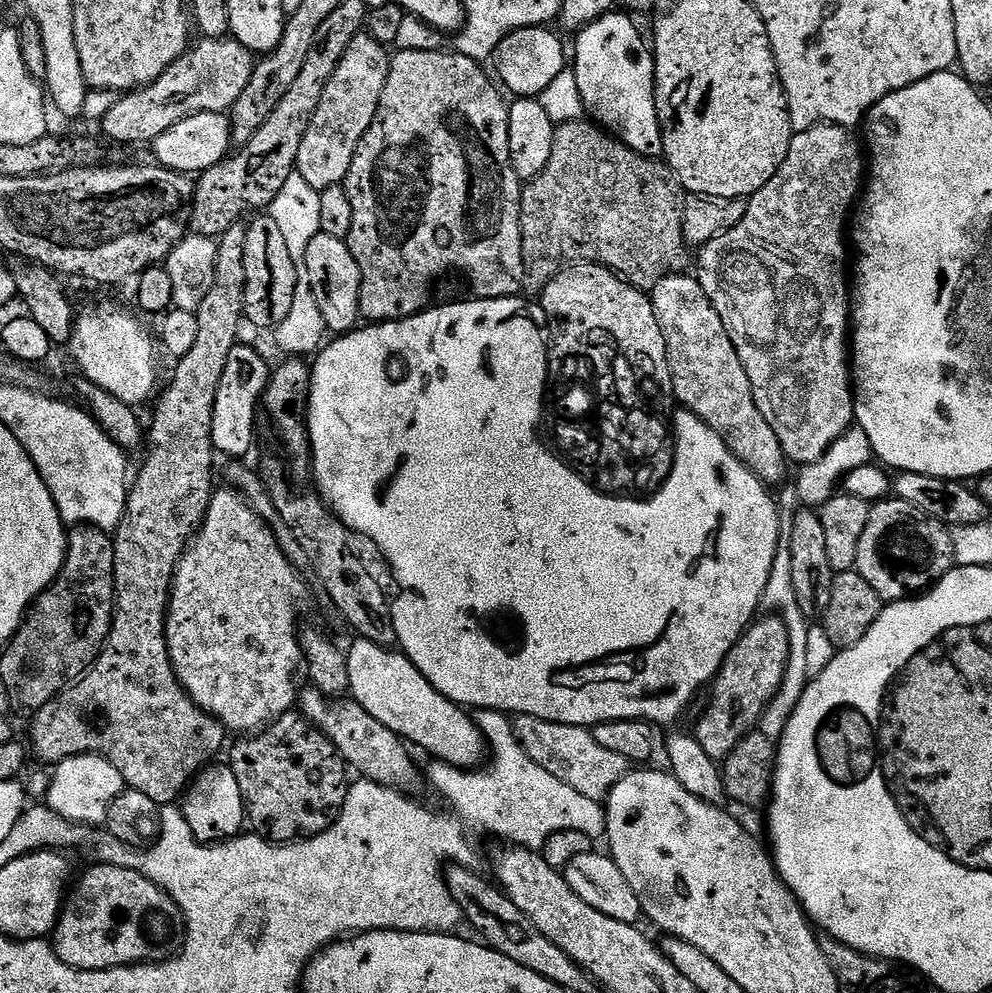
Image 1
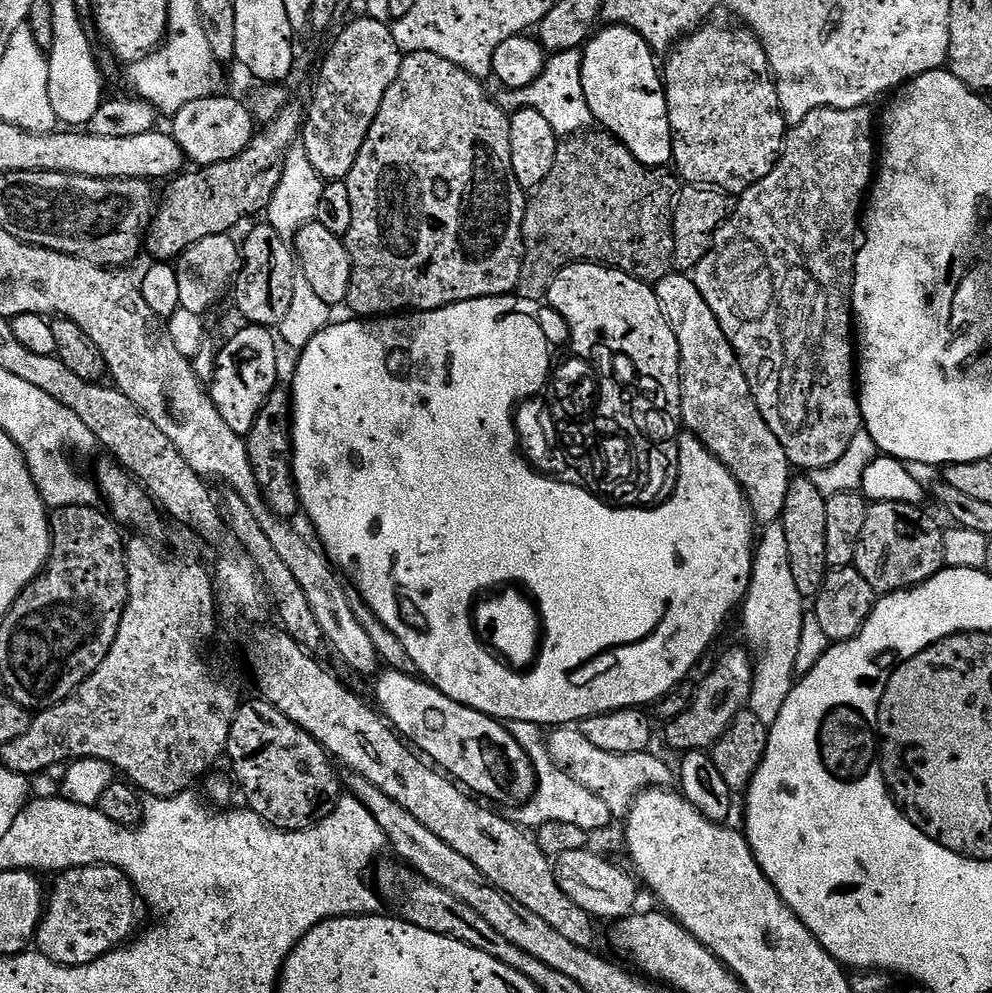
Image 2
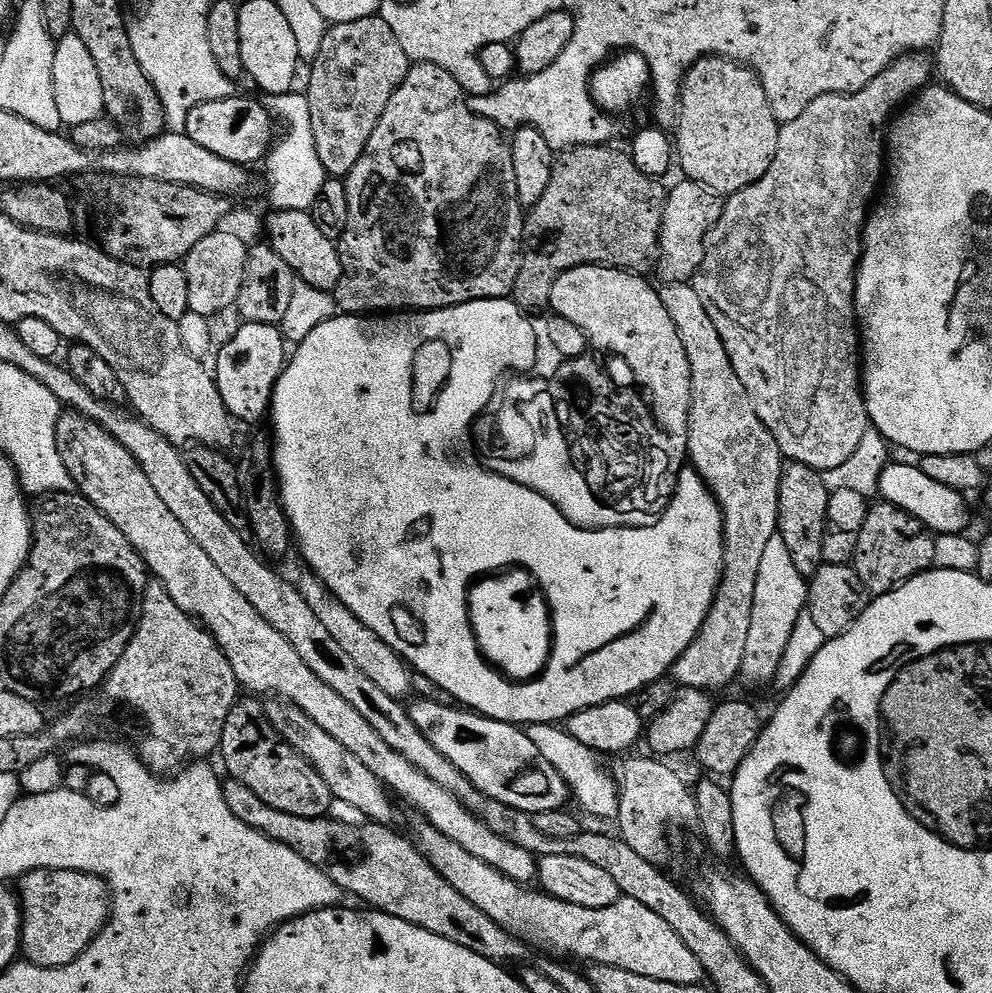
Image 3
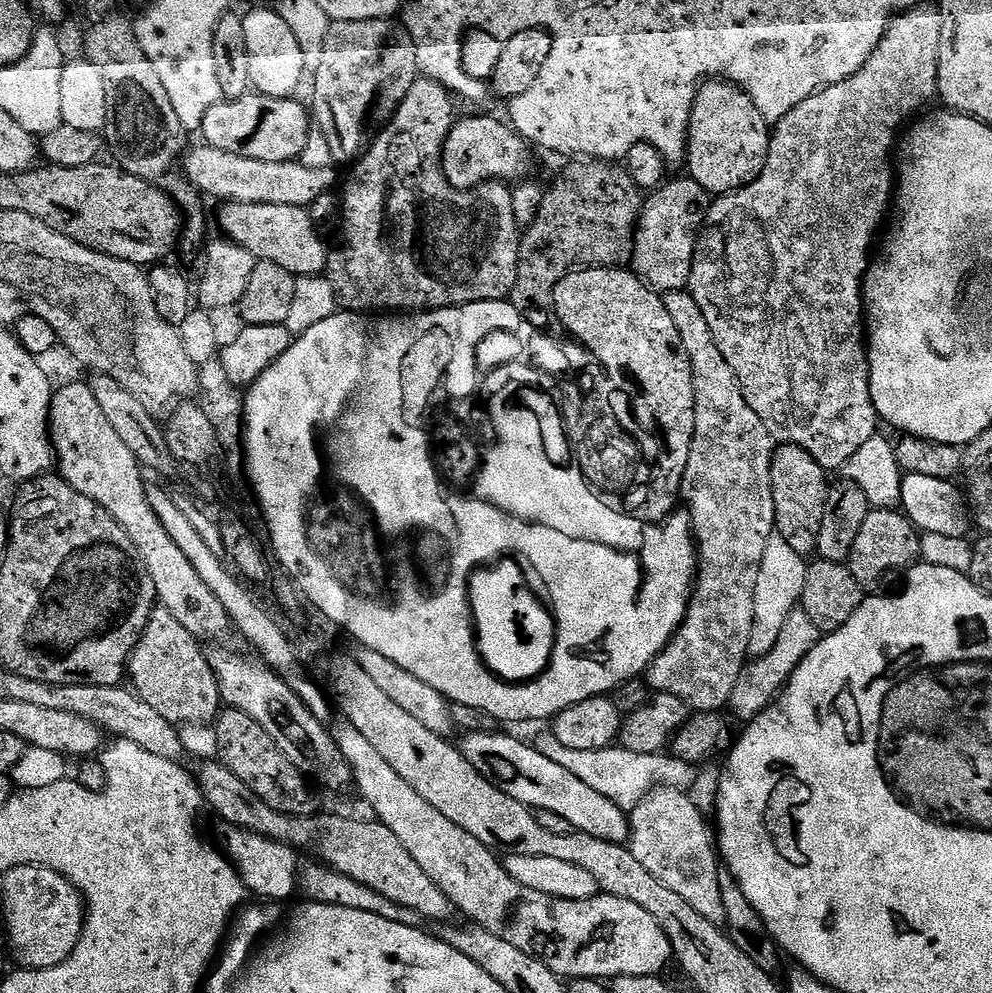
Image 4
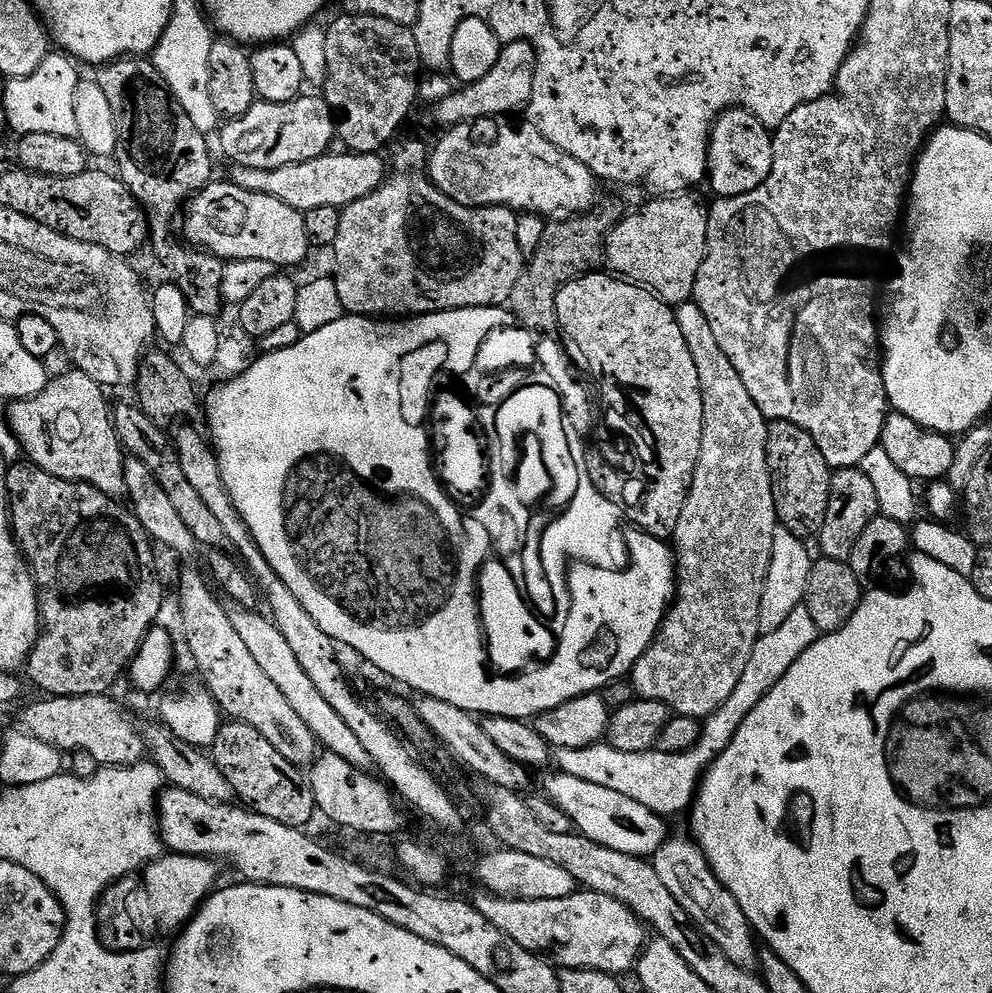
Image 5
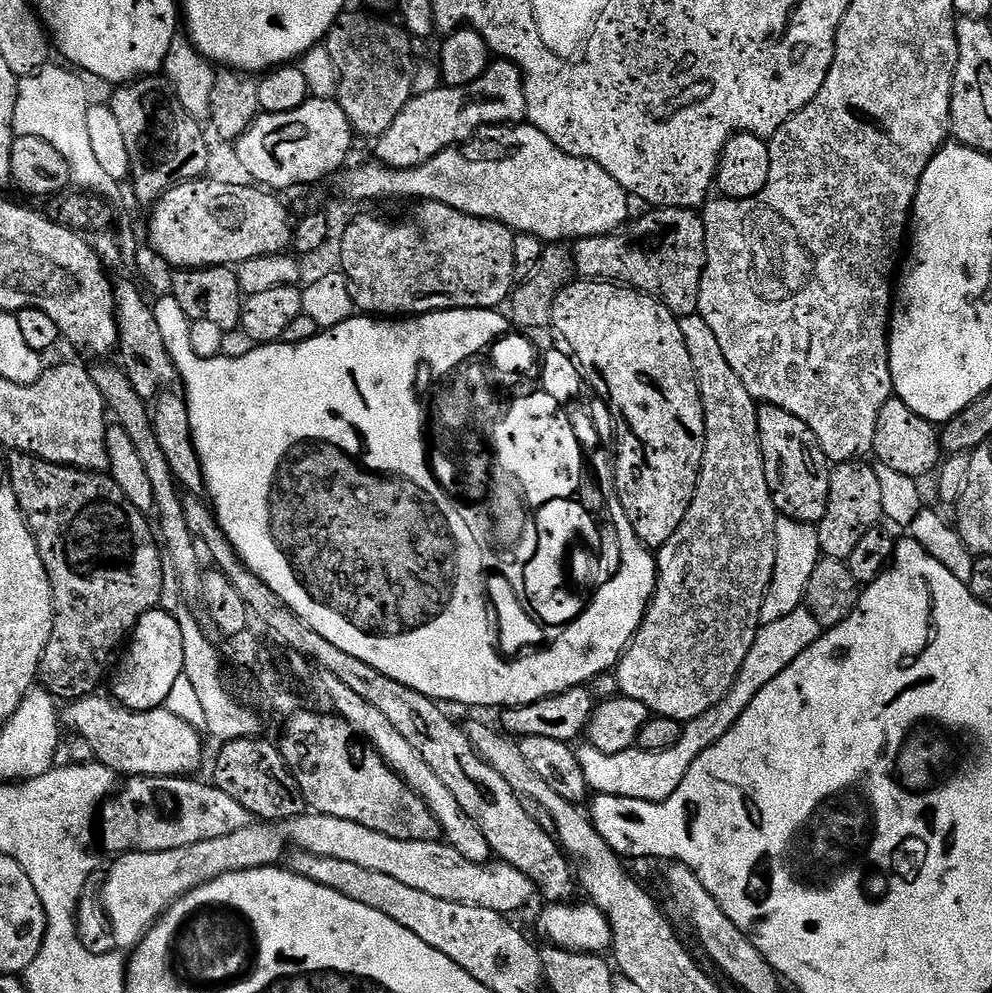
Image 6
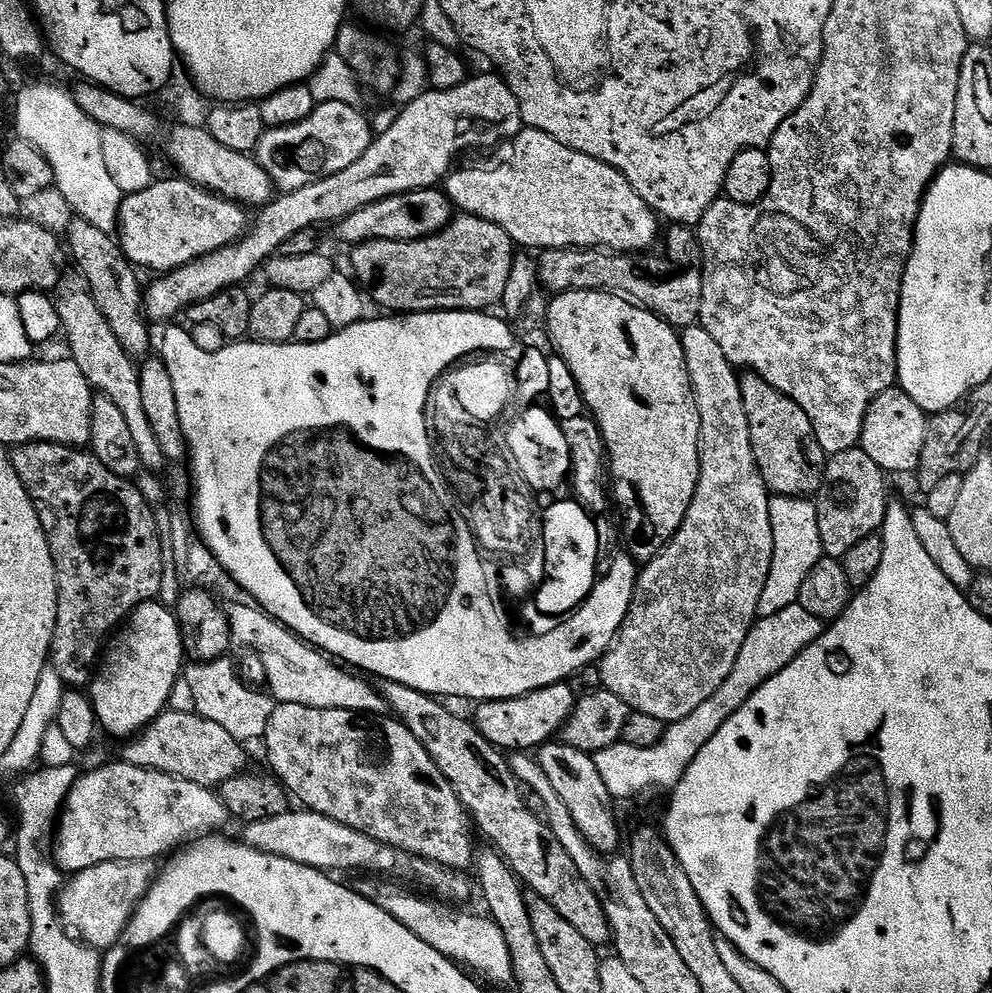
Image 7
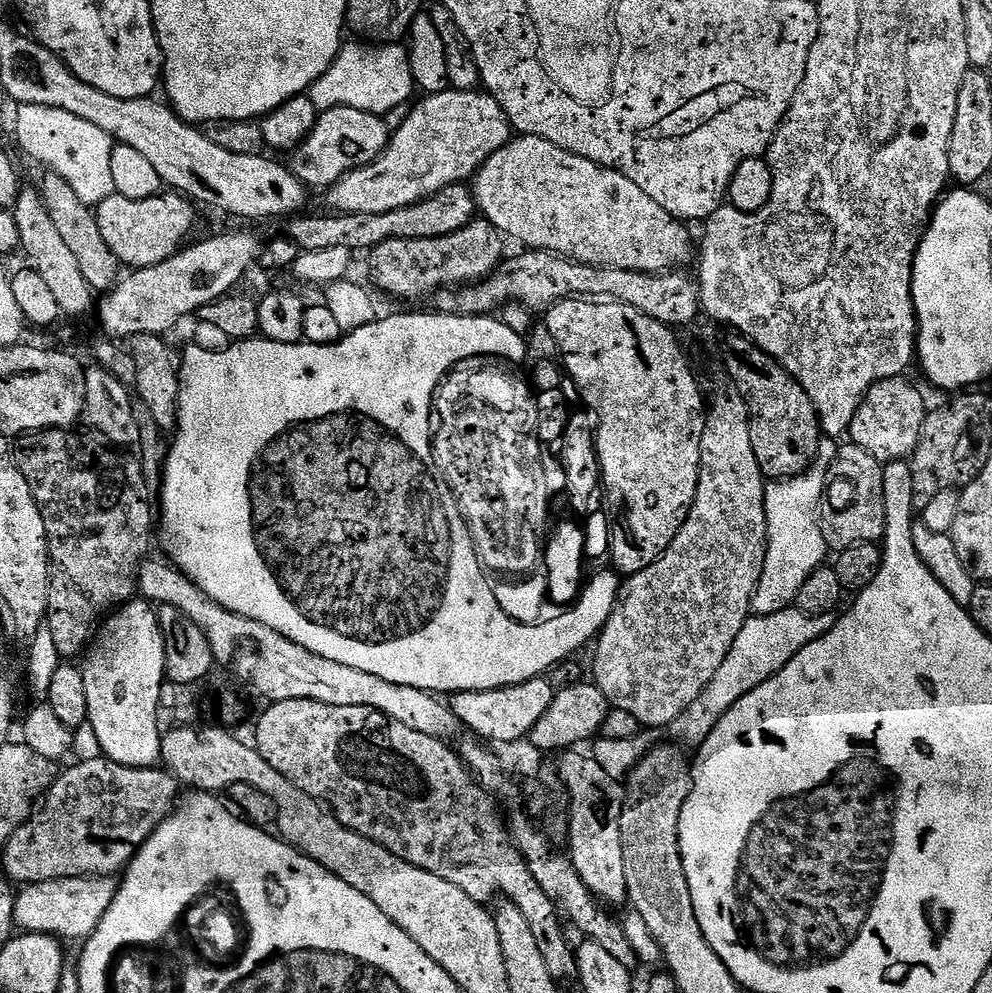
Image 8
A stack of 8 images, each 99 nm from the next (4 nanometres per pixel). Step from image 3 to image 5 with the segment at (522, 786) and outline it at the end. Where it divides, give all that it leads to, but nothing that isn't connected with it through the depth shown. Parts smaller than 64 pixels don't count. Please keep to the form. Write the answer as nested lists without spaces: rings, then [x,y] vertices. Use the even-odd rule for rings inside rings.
[[[559,770],[553,773],[542,788],[543,795],[570,814],[570,822],[579,835],[598,842],[598,846],[618,850],[618,854],[651,858],[669,839],[665,817],[642,806],[642,802],[634,802],[634,798],[626,798],[626,794],[618,794],[618,790],[582,782],[582,778],[574,778]]]

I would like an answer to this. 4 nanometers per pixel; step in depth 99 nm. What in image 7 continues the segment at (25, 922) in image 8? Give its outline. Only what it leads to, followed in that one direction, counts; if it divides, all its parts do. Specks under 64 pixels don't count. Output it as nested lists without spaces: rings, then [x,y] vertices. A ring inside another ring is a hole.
[[[151,860],[102,862],[67,877],[56,897],[56,911],[73,940],[95,950],[107,950],[128,929],[136,908],[143,900],[158,868]]]

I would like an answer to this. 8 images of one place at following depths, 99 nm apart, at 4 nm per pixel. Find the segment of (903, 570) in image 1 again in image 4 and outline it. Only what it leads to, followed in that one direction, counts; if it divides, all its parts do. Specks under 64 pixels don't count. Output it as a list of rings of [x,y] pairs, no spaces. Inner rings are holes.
[[[880,509],[869,511],[866,522],[862,522],[862,530],[858,530],[858,539],[854,541],[854,550],[846,561],[848,569],[858,578],[858,582],[866,590],[872,590],[876,583],[887,572],[896,572],[899,568],[911,569],[921,559],[921,533],[904,515],[903,511]]]

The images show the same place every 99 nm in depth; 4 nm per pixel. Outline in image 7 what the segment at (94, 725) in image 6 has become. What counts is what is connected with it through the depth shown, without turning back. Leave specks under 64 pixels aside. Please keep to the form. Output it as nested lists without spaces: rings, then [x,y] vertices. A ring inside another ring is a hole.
[[[165,710],[123,746],[123,763],[177,776],[186,782],[198,782],[198,786],[213,790],[249,767],[248,756],[244,753],[245,745],[236,741],[225,728],[210,722],[209,718],[200,716],[196,711]]]

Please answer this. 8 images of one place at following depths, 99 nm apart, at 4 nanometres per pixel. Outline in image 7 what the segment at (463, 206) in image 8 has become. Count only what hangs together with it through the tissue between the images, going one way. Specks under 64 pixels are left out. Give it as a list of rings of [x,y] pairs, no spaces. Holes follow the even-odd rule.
[[[439,187],[423,188],[394,194],[370,206],[362,206],[362,210],[354,210],[354,214],[346,214],[346,218],[338,221],[334,231],[337,238],[348,244],[347,246],[365,244],[371,240],[414,242],[440,232],[447,224],[452,223],[453,219],[454,205],[447,192]]]

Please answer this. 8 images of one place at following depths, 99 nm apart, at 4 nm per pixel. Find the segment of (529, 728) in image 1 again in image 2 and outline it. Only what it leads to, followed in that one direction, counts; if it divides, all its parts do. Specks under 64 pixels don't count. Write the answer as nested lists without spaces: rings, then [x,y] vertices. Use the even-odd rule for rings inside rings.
[[[560,726],[555,730],[549,731],[546,736],[546,747],[552,755],[553,760],[569,773],[572,779],[576,780],[582,786],[586,786],[586,790],[590,790],[594,794],[598,794],[602,798],[602,802],[606,802],[606,806],[610,806],[613,817],[624,818],[632,804],[635,803],[636,797],[641,792],[650,788],[662,788],[671,785],[674,768],[667,764],[660,756],[655,756],[655,751],[649,750],[639,752],[638,754],[610,754],[606,750],[598,750],[598,746],[593,746],[576,726]]]

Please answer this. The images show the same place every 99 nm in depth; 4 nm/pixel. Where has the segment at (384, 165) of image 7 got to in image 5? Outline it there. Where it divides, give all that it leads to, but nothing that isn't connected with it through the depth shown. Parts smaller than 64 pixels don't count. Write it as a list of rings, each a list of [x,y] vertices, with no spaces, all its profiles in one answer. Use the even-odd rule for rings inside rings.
[[[515,40],[504,44],[498,54],[498,62],[490,69],[490,74],[473,84],[457,87],[449,96],[437,101],[431,109],[432,116],[443,126],[455,126],[465,122],[481,120],[487,116],[508,116],[525,111],[534,94],[534,74],[536,73],[536,51],[530,42]]]

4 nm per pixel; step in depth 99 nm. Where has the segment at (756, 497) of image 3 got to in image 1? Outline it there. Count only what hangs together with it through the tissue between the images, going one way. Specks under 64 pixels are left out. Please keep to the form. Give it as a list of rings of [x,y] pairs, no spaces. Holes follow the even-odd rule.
[[[677,274],[662,278],[658,286],[650,290],[650,299],[658,322],[662,326],[662,334],[666,338],[668,351],[668,369],[672,375],[670,392],[673,397],[681,400],[687,411],[694,413],[706,426],[710,426],[726,442],[726,446],[737,458],[748,466],[753,474],[769,486],[780,484],[790,469],[790,461],[785,456],[778,442],[778,434],[762,418],[762,410],[754,402],[754,394],[750,386],[750,378],[746,378],[746,370],[736,353],[734,342],[726,334],[726,326],[722,326],[722,318],[718,318],[718,310],[706,298],[706,290],[702,290],[699,280],[692,274]]]

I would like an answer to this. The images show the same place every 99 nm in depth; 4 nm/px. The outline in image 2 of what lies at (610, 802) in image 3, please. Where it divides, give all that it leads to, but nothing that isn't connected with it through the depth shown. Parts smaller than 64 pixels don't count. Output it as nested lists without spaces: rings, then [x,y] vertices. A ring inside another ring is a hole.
[[[521,720],[511,721],[510,731],[515,740],[529,742],[532,740],[533,748],[530,748],[532,767],[536,769],[536,792],[532,799],[526,804],[521,804],[515,809],[515,823],[528,830],[535,830],[546,822],[570,822],[573,826],[582,826],[589,834],[596,834],[599,828],[604,828],[614,820],[610,806],[602,802],[598,794],[586,790],[578,781],[572,779],[569,773],[565,772],[559,764],[553,760],[548,752],[546,744],[546,732],[539,724],[522,722]]]

